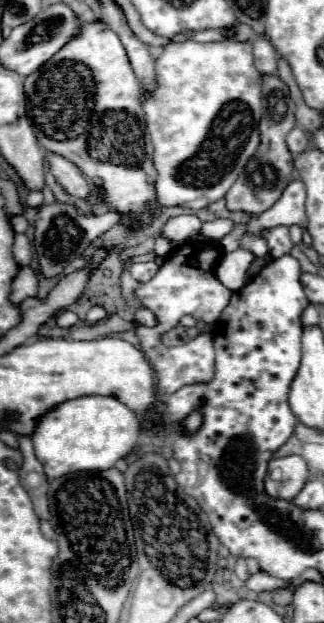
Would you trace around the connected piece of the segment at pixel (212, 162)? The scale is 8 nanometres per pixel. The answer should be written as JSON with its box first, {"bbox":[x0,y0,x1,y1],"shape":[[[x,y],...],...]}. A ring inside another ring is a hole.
{"bbox":[141,39,261,211],"shape":[[[189,39],[167,45],[155,59],[155,91],[151,91],[151,95],[141,91],[141,105],[153,141],[153,167],[157,171],[155,205],[179,205],[197,211],[223,199],[261,143],[261,77],[253,65],[251,43],[237,43],[231,39],[197,43]]]}

